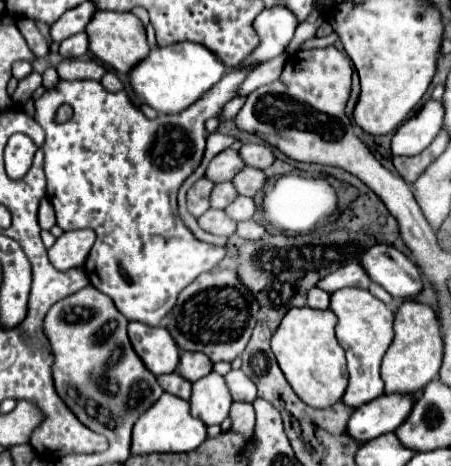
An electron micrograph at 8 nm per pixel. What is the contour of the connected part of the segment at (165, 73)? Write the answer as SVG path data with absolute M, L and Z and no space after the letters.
M179 42L165 48L155 48L151 54L131 70L131 84L145 104L163 114L177 114L195 104L207 90L211 90L225 74L225 64L205 46L195 42Z

